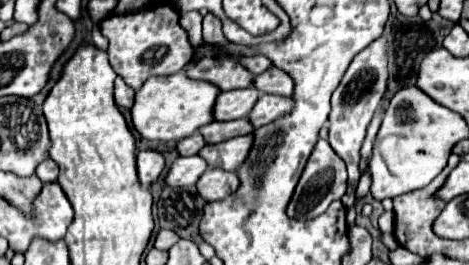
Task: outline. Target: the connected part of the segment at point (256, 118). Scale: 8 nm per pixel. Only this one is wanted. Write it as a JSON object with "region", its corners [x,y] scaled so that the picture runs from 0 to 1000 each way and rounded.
{"region":[[[557,358],[531,426],[531,457],[552,487],[557,472],[582,464],[591,442],[625,419],[625,374],[599,358]]]}

